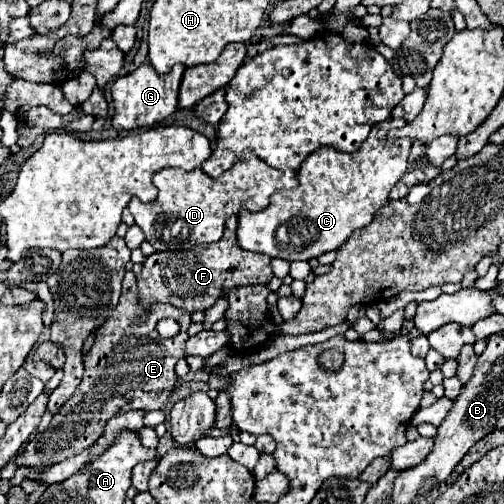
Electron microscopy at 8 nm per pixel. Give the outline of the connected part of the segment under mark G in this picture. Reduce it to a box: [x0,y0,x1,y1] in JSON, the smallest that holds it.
[111,64,185,130]

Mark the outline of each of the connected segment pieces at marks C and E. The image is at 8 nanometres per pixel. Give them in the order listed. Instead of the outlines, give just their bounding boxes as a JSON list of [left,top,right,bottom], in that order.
[[237,116,413,262],[17,270,191,466]]

